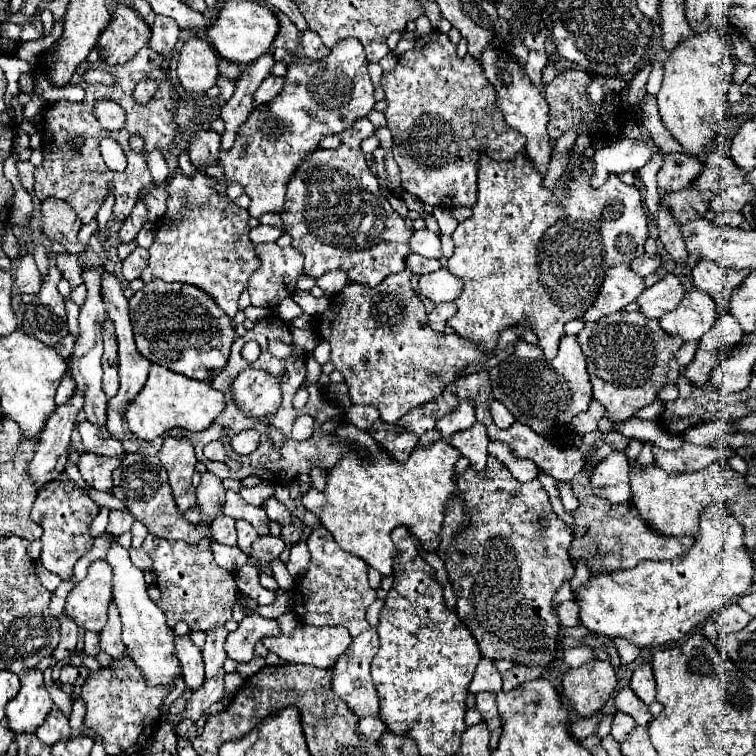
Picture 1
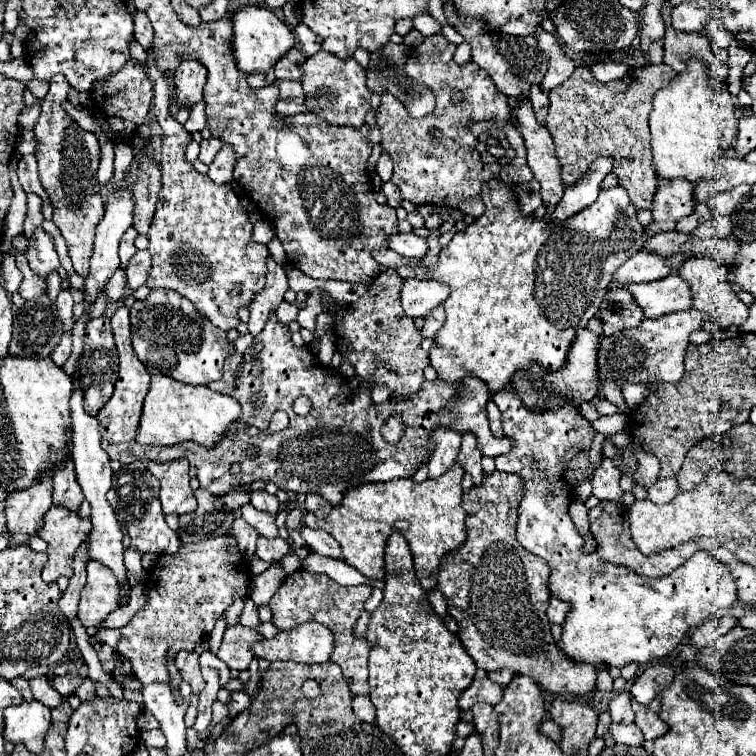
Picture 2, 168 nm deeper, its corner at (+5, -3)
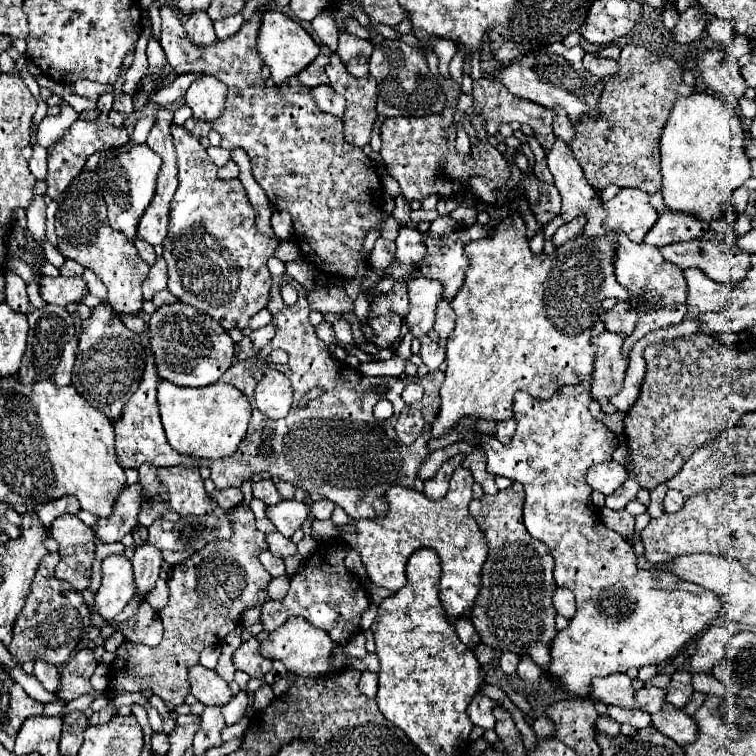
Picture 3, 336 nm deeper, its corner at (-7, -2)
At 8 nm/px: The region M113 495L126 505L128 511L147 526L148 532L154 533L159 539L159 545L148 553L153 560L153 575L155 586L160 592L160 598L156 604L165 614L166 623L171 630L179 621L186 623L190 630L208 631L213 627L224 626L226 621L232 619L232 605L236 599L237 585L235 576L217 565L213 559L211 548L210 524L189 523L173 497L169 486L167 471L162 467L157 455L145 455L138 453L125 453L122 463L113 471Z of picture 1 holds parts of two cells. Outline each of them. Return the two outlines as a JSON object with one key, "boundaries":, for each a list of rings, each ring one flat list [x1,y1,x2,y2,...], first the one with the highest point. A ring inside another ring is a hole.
{"boundaries":[[[125,453,122,463,113,471,113,495,126,505,128,511,147,526,148,532,168,541,197,545,203,538,211,539,210,524,189,523,173,497,167,471,157,455]],[[159,538,159,545,148,553,153,560,155,586,160,592,156,604,165,614,171,630,179,621,186,623,190,630,208,631,213,627,224,626,232,619,232,605,236,599,235,576,217,565,213,559,211,539,203,538,197,545,181,541,168,541]]]}

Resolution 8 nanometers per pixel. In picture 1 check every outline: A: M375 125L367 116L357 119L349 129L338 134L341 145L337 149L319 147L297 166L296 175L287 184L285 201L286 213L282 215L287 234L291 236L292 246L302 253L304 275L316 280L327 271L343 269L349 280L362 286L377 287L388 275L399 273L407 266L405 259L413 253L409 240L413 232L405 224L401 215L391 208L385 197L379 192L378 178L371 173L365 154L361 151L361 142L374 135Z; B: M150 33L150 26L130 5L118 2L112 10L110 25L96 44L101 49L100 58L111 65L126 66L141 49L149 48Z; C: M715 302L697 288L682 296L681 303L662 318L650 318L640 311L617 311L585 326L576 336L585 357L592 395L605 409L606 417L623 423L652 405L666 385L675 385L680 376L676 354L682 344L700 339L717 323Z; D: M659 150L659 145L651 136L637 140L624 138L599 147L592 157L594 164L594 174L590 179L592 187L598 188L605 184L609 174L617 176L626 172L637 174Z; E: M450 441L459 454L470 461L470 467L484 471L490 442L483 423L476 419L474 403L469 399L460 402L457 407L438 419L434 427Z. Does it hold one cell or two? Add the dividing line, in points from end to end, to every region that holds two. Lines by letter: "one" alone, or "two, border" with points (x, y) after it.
A: one
B: one
C: two, border (660, 319), (659, 326), (668, 334), (676, 335), (682, 343)
D: one
E: two, border (477, 422), (453, 433), (447, 439)

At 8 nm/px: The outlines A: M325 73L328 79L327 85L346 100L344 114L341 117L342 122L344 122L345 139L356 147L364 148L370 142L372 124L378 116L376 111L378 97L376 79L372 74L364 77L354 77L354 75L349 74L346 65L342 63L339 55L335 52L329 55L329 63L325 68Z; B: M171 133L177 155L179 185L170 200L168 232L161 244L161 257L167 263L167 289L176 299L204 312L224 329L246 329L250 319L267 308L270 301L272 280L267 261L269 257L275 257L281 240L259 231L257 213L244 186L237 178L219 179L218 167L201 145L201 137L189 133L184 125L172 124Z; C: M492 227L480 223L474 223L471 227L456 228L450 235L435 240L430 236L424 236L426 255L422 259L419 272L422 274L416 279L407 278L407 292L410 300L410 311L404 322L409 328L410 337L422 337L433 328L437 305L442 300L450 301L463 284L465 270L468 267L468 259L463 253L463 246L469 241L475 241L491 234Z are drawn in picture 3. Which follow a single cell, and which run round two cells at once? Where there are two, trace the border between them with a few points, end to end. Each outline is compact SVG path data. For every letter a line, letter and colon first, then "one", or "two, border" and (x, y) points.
A: one
B: one
C: two, border (422, 276), (441, 282), (443, 286), (443, 299)

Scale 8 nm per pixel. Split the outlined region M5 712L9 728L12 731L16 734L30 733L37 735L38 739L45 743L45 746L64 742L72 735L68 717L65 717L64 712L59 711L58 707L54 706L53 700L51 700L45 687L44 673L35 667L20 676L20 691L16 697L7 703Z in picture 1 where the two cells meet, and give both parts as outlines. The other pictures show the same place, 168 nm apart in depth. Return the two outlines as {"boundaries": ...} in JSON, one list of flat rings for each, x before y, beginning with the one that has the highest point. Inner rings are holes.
{"boundaries":[[[32,667,29,671,26,671,25,674,20,676,20,691,5,707,9,728,16,734,34,734,36,728,44,723,45,717,52,711,53,707,53,700,51,700,49,692,45,687,44,673]],[[54,706,45,717,44,723,36,728,34,735,37,735,38,739,45,743,45,746,53,746,54,743,69,739,72,735,71,732,68,717,65,717,64,712]]]}

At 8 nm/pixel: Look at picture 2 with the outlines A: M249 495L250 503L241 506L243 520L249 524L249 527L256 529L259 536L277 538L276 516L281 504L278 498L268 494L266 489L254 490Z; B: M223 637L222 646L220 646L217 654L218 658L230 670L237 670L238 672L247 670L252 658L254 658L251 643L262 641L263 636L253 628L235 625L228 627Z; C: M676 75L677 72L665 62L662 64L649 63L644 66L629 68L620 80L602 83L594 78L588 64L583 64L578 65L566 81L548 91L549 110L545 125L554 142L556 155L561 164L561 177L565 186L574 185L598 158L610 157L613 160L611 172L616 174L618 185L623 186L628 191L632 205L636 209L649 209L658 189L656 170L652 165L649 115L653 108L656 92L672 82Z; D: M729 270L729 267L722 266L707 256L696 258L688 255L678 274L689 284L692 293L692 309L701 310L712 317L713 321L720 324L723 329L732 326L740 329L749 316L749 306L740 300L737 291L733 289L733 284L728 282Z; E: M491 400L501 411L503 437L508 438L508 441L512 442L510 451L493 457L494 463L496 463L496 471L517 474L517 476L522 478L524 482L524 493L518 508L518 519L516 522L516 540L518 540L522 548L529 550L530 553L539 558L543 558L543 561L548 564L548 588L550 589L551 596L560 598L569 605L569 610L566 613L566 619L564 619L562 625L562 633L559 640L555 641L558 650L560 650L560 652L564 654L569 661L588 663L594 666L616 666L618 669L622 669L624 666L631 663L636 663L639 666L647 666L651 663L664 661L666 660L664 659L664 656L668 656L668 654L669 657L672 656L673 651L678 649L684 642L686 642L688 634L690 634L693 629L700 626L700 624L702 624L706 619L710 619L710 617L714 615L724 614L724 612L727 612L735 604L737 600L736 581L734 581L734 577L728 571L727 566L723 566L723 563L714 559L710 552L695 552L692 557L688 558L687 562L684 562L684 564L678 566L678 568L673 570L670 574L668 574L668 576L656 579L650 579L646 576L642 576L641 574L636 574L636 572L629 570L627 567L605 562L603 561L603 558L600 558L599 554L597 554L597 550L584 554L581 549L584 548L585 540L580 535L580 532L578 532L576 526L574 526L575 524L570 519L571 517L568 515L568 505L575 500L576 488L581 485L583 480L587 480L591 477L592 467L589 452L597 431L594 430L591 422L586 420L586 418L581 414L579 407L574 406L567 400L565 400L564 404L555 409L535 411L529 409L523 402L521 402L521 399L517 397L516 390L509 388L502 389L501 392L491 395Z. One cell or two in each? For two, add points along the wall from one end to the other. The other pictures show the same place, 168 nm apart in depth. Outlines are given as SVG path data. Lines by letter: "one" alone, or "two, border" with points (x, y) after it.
A: two, border (250, 503), (258, 509), (276, 514)
B: one
C: one
D: one
E: one

